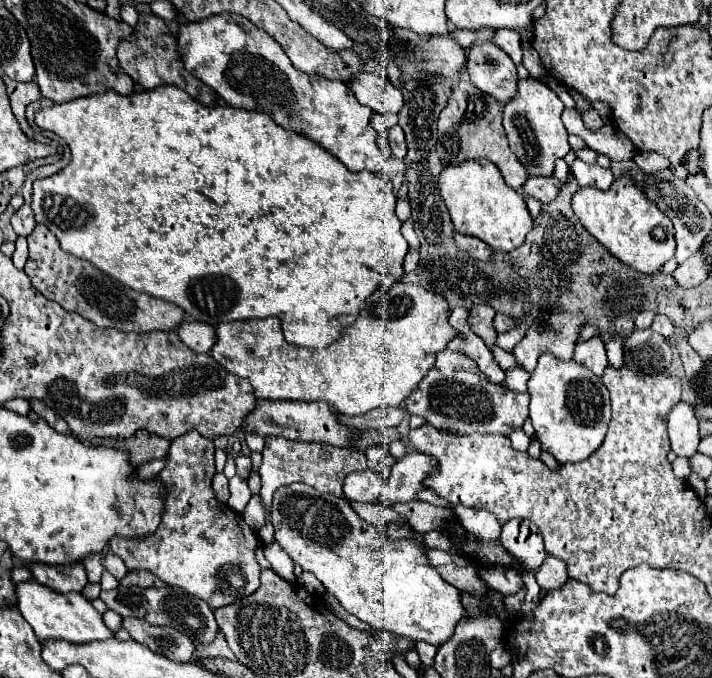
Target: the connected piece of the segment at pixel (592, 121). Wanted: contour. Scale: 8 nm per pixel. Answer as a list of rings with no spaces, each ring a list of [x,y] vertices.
[[[596,110],[586,112],[586,114],[582,116],[582,120],[584,120],[584,126],[586,126],[588,130],[592,130],[592,132],[596,132],[596,130],[600,130],[600,128],[604,126],[604,122],[602,122],[602,118],[600,118],[600,114],[598,114]]]

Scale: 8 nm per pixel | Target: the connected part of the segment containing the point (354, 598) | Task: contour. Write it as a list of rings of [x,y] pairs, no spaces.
[[[290,484],[274,492],[270,520],[276,530],[274,540],[288,556],[324,584],[326,596],[336,598],[372,628],[440,646],[464,616],[460,590],[428,566],[424,544],[392,540],[362,520],[344,498],[318,492],[306,484]]]

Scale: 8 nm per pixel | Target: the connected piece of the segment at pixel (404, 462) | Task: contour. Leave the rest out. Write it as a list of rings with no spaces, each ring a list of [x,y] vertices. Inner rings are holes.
[[[410,452],[402,458],[398,458],[386,478],[383,490],[378,498],[379,502],[391,506],[394,503],[412,502],[416,492],[420,492],[422,480],[428,476],[430,468],[436,466],[436,460],[432,460],[426,454]]]

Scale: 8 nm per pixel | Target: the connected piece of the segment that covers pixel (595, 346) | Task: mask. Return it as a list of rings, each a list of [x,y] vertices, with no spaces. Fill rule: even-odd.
[[[598,336],[586,340],[586,342],[580,342],[576,344],[574,348],[574,362],[586,366],[588,370],[592,370],[596,376],[602,376],[602,372],[606,370],[608,366],[608,360],[606,360],[606,350],[604,350],[604,344]]]

